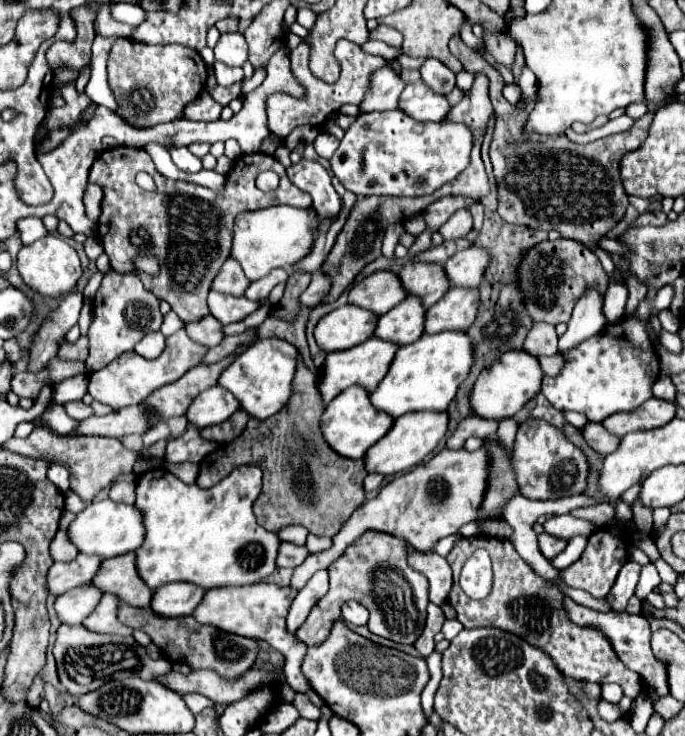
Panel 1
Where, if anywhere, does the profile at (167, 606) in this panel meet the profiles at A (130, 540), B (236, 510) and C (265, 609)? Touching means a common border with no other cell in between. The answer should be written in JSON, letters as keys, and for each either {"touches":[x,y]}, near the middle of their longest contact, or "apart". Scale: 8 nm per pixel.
{"A":"apart","B":{"touches":[182,581]},"C":{"touches":[200,602]}}

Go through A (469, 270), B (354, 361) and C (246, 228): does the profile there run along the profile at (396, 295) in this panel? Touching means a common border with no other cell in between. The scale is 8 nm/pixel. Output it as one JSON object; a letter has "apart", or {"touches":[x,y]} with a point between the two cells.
{"A":"apart","B":"apart","C":"apart"}

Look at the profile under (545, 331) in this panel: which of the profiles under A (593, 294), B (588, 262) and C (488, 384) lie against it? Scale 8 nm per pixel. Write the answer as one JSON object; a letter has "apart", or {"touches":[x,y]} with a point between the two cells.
{"A":{"touches":[557,345]},"B":{"touches":[545,322]},"C":{"touches":[529,352]}}

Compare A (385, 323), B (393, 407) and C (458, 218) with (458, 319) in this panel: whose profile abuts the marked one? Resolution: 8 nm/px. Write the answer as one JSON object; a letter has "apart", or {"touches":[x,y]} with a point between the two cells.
{"A":{"touches":[424,321]},"B":{"touches":[445,330]},"C":"apart"}

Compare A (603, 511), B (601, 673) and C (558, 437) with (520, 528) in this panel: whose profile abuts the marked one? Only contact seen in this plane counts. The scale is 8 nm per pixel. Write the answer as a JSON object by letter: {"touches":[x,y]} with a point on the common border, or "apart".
{"A":{"touches":[584,506]},"B":{"touches":[529,563]},"C":{"touches":[548,499]}}

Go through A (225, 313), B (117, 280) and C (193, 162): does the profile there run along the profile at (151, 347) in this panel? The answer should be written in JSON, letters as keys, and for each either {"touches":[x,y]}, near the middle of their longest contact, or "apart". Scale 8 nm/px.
{"A":"apart","B":{"touches":[143,337]},"C":"apart"}

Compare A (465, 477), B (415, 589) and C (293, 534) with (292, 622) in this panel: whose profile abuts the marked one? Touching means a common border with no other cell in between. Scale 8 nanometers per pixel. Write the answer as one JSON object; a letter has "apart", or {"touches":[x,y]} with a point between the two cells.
{"A":{"touches":[311,577]},"B":{"touches":[317,603]},"C":"apart"}

